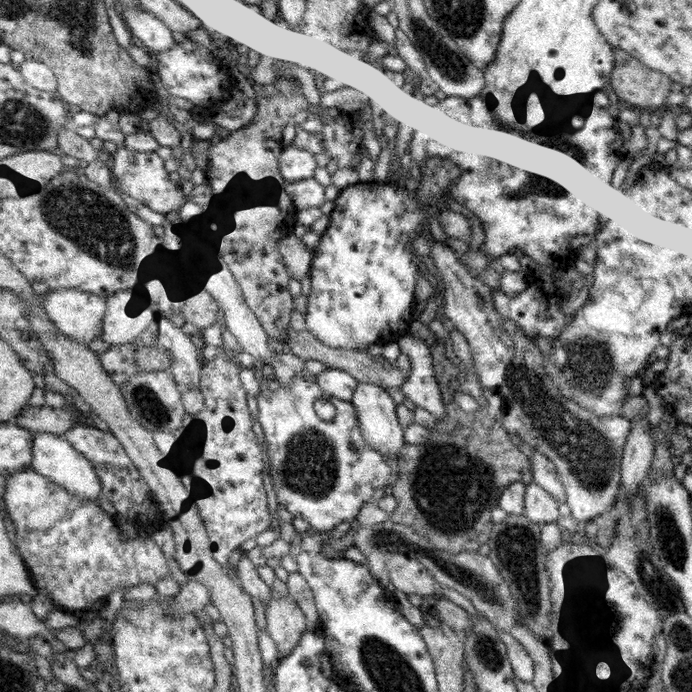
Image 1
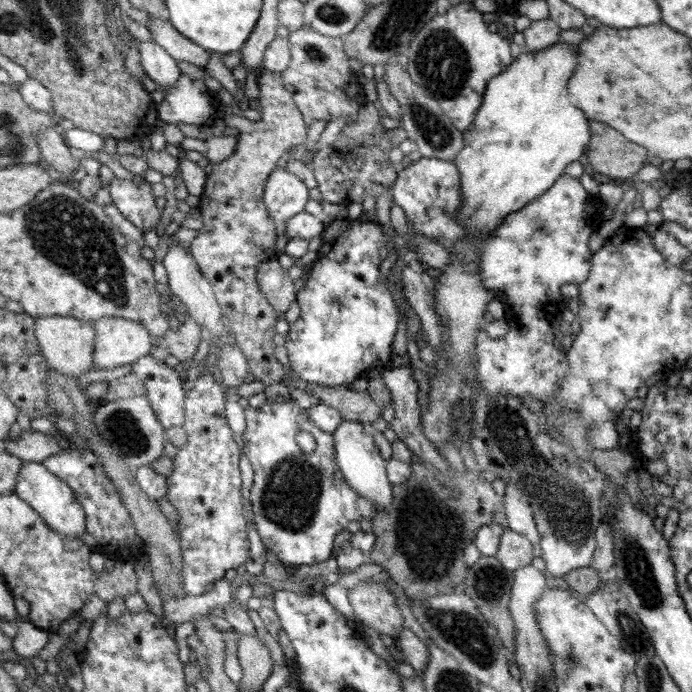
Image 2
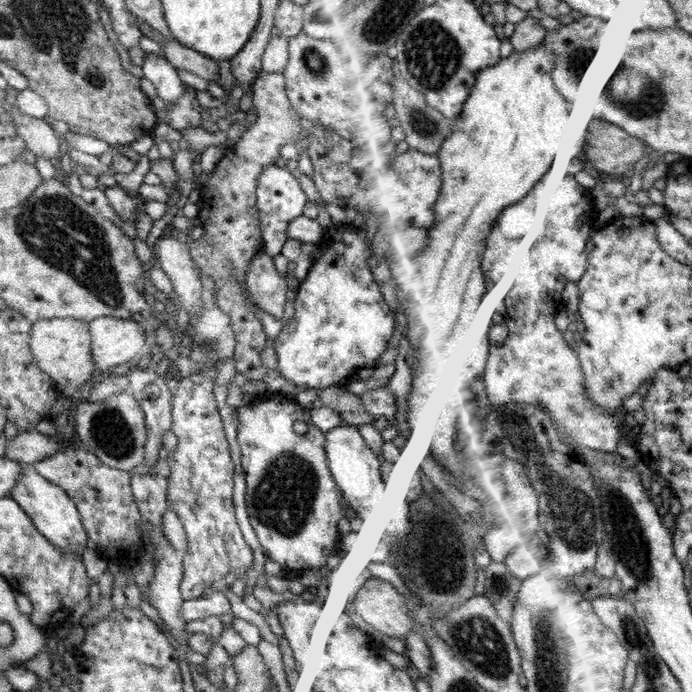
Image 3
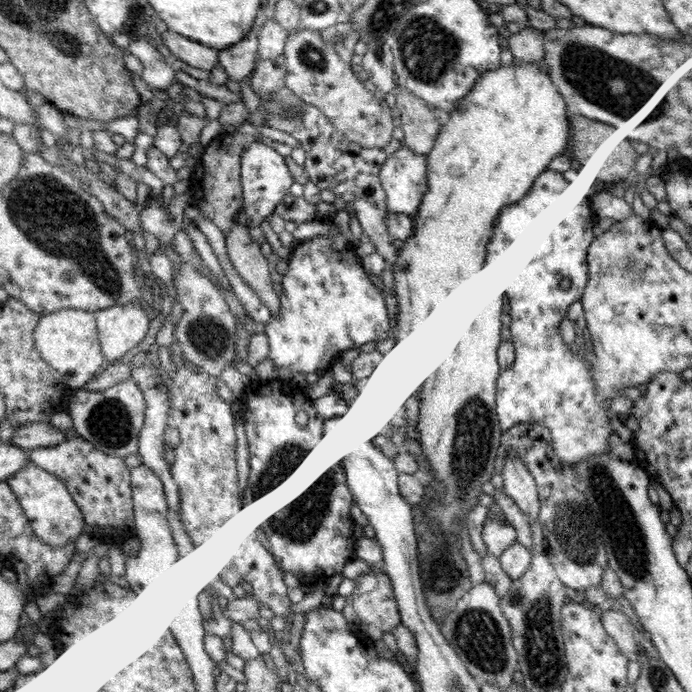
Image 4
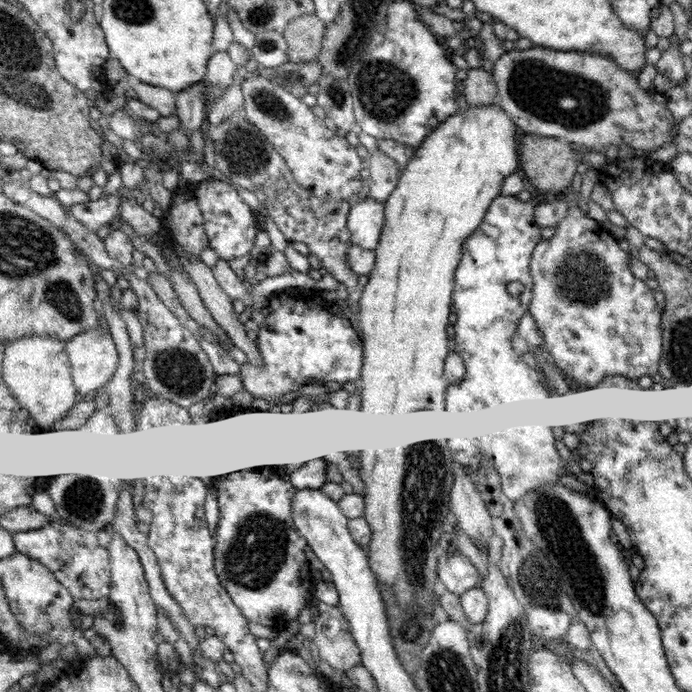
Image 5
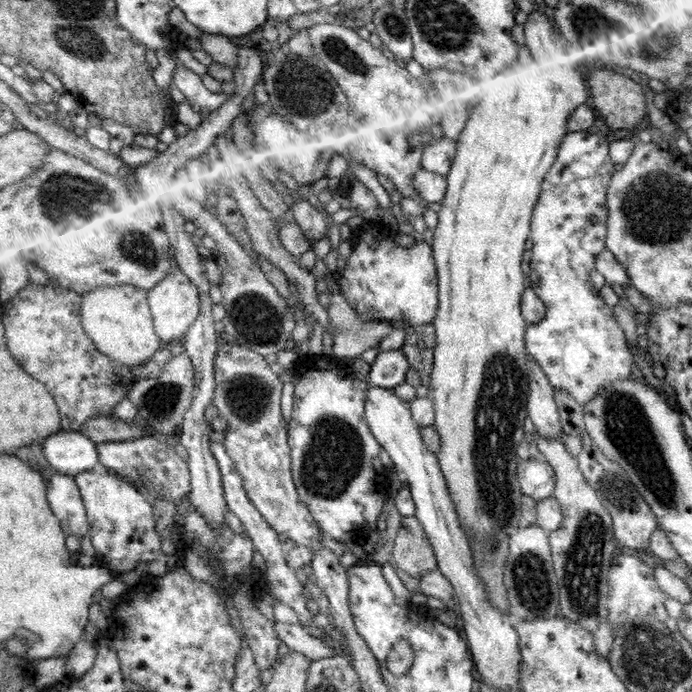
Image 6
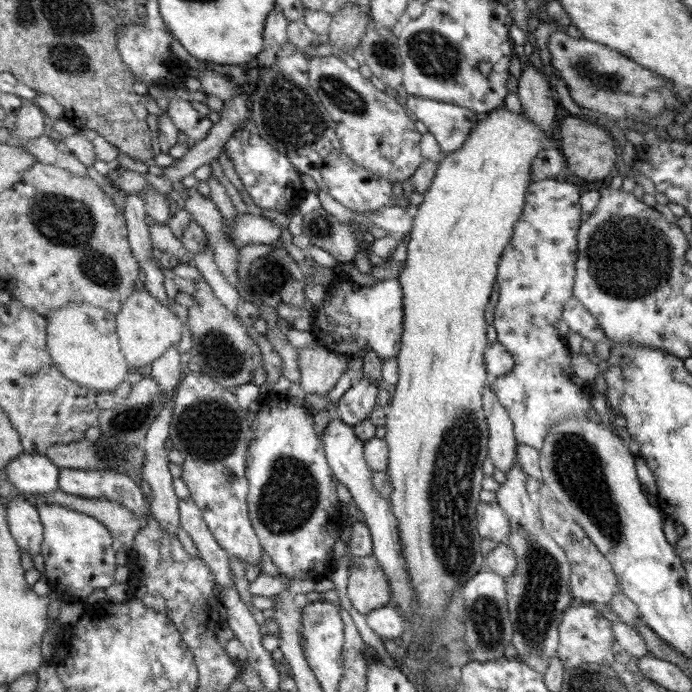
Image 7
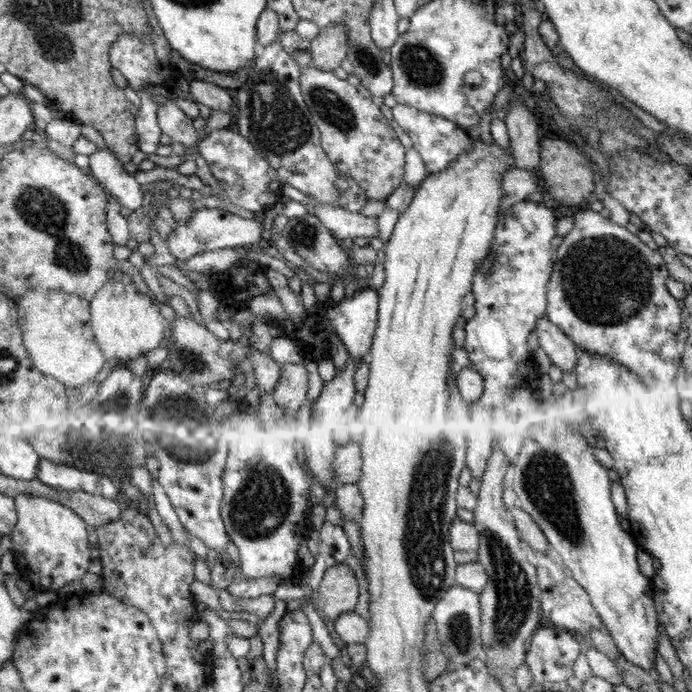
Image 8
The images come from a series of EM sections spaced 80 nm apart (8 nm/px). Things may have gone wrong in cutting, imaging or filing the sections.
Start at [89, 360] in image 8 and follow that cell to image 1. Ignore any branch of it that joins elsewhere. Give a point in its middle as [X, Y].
[79, 314]

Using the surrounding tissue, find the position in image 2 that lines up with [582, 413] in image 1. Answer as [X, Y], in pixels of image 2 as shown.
[560, 462]

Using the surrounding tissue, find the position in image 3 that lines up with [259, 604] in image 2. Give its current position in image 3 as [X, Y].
[257, 608]

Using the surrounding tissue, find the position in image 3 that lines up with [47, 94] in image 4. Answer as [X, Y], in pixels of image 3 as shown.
[68, 122]

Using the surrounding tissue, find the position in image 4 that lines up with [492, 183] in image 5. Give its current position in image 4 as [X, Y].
[533, 157]

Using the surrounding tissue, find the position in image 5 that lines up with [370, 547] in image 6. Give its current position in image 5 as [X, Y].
[292, 635]

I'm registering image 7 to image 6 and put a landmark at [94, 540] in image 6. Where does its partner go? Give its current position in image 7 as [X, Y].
[48, 564]

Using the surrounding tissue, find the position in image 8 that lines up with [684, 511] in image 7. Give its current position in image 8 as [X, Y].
[658, 539]

